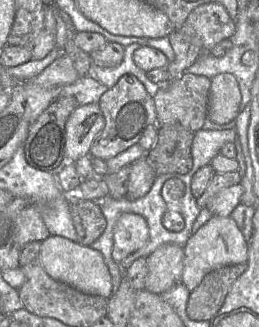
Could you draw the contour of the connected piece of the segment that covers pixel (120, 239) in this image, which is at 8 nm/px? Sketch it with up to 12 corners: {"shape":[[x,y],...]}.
{"shape":[[144,217],[116,222],[112,257],[121,263],[149,239]]}

